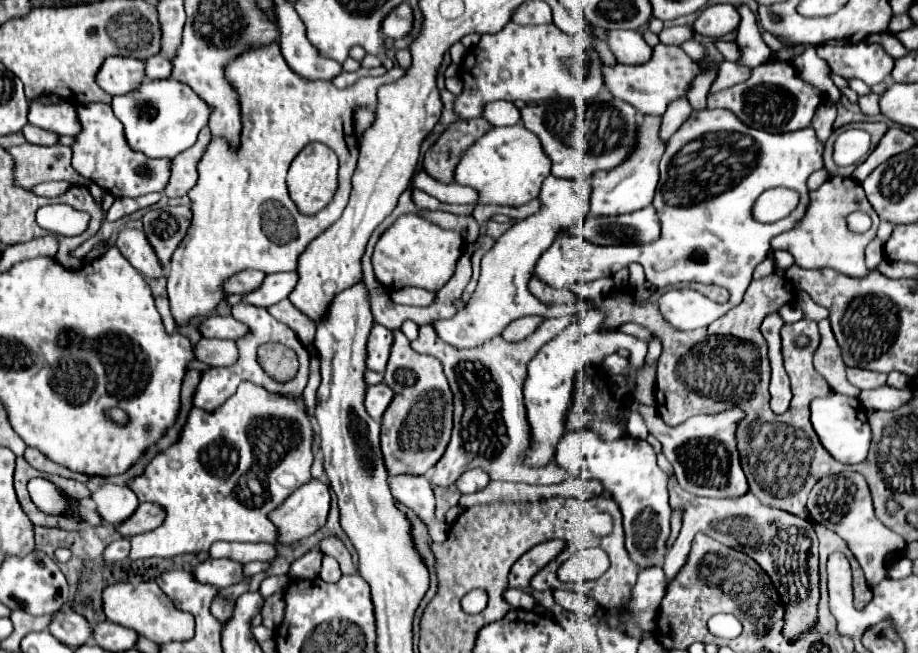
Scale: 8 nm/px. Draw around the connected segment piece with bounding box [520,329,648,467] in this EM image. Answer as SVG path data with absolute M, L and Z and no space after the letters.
M566 329L558 335L558 339L546 343L538 351L538 355L530 361L528 365L528 377L524 381L524 405L526 405L526 415L530 423L530 435L532 435L532 447L526 449L522 455L520 463L526 467L546 467L548 463L554 461L554 451L556 445L560 443L562 435L566 433L566 413L570 411L570 397L574 395L574 377L580 369L592 365L592 363L602 363L608 355L614 355L618 349L628 349L630 351L630 363L634 369L644 365L646 349L648 345L632 335L624 333L590 333L590 335L578 335L572 329Z

